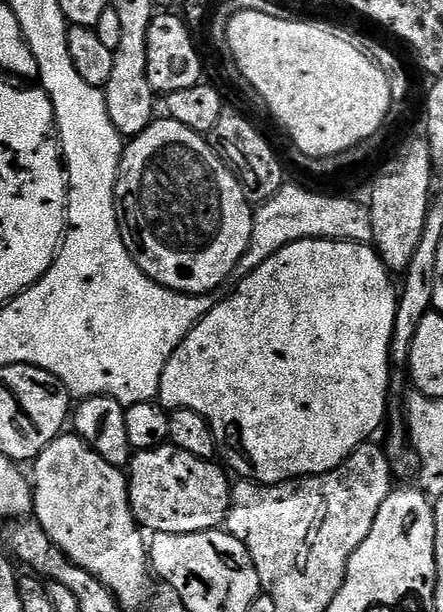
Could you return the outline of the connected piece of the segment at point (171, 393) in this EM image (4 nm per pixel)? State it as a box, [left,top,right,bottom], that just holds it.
[159,239,399,483]

